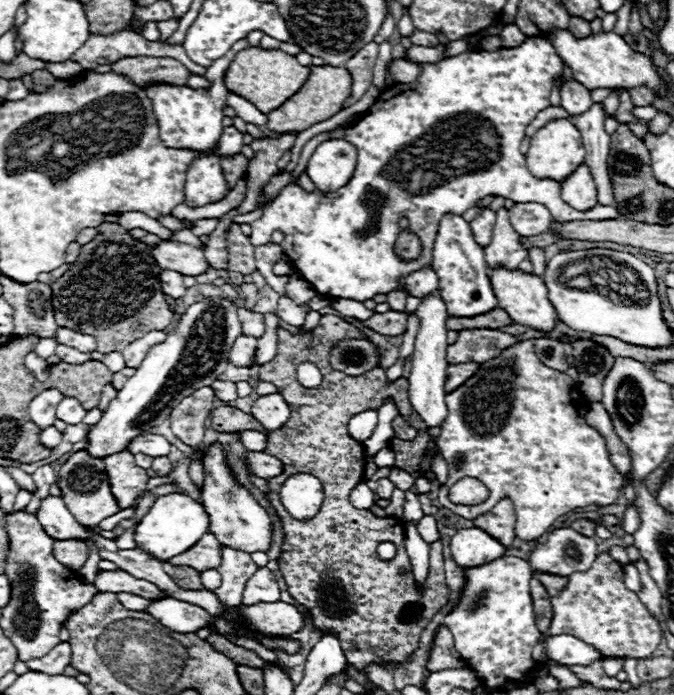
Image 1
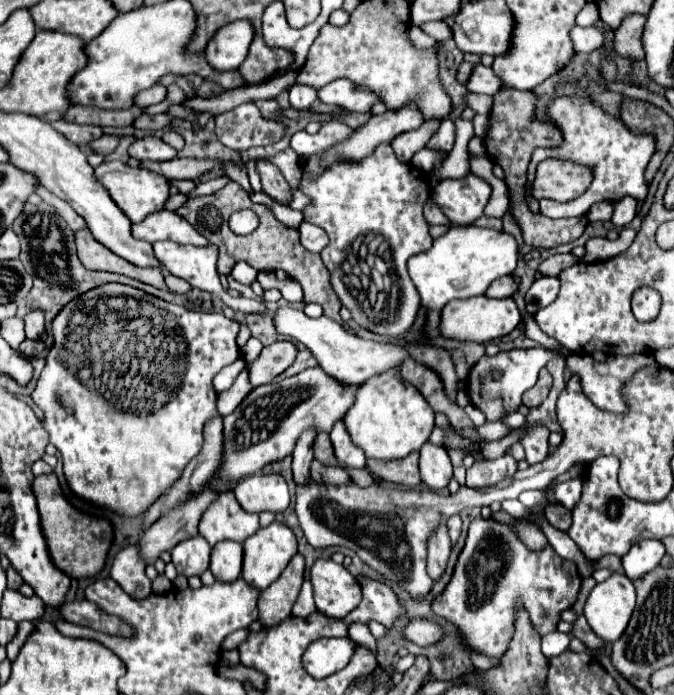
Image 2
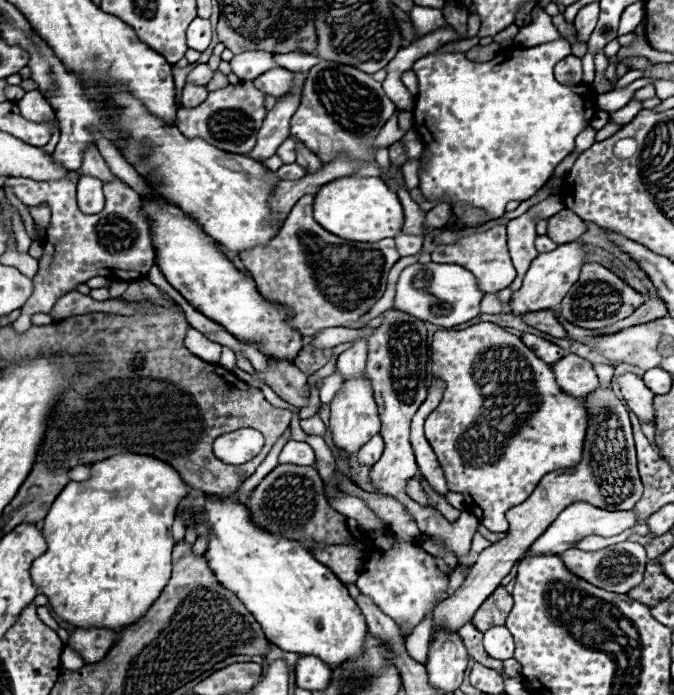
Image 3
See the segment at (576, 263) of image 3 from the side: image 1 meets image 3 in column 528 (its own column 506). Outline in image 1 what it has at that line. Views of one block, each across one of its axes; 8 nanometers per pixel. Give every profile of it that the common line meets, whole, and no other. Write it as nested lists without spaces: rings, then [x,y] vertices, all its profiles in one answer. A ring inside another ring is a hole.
[[[498,266],[498,268],[490,270],[490,284],[492,284],[492,290],[498,298],[498,308],[504,308],[516,324],[544,330],[544,332],[554,328],[556,312],[554,312],[554,306],[548,298],[548,288],[546,288],[542,276],[524,274],[522,270],[508,270],[504,266]]]

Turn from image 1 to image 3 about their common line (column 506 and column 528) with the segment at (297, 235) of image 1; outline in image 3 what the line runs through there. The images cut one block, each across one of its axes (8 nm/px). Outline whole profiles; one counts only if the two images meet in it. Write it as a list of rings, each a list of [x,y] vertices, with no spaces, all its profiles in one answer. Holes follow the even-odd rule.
[[[560,38],[560,40],[552,40],[552,42],[546,42],[546,44],[534,46],[534,48],[506,48],[506,50],[500,50],[498,58],[490,60],[490,62],[472,62],[460,52],[446,52],[446,54],[434,52],[434,54],[426,54],[424,58],[416,60],[416,64],[412,68],[416,72],[416,76],[418,76],[418,98],[416,98],[416,106],[414,106],[414,128],[422,136],[426,150],[432,152],[430,162],[420,164],[420,172],[418,172],[420,190],[428,200],[438,200],[438,202],[448,202],[448,204],[466,202],[466,204],[470,204],[474,208],[484,208],[488,212],[488,216],[498,218],[498,216],[504,214],[504,206],[508,202],[528,200],[548,182],[554,168],[574,150],[574,138],[584,128],[590,126],[590,122],[592,122],[592,118],[596,114],[596,96],[594,96],[590,86],[566,88],[566,86],[562,86],[562,84],[558,84],[554,80],[552,70],[556,66],[556,62],[562,60],[564,56],[570,56],[570,42]]]

